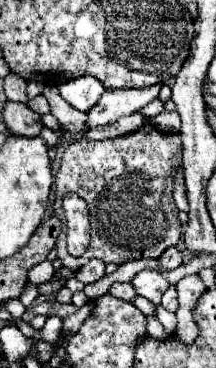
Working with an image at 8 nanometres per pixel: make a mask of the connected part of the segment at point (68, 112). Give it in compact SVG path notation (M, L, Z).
M46 86L44 92L42 92L48 102L50 102L50 114L56 116L58 124L60 124L60 130L56 130L56 136L60 138L60 142L56 146L50 146L48 154L50 158L56 156L58 152L58 146L64 142L64 140L70 140L70 138L76 138L80 134L80 130L86 126L86 120L88 120L88 114L86 112L80 112L76 110L74 106L70 106L58 92L56 86Z

